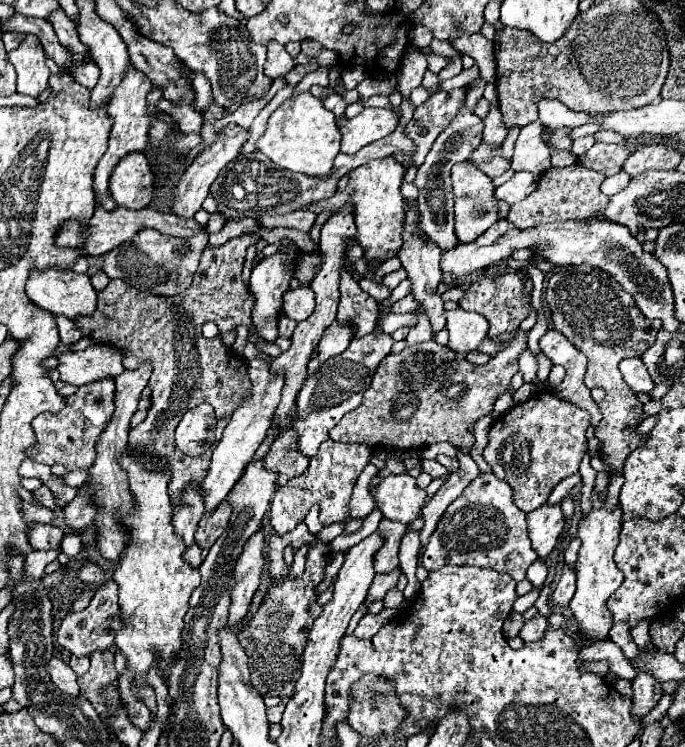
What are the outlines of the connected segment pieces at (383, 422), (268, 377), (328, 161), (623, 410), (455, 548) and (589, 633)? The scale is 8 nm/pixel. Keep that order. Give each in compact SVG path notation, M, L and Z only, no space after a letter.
M517 331L515 343L499 351L485 365L469 363L435 339L407 345L401 353L389 353L379 363L371 387L363 395L363 403L347 413L347 417L331 429L329 437L341 443L365 443L369 447L409 451L421 451L437 441L471 449L475 437L469 427L473 427L481 415L493 411L497 395L509 387L511 377L519 371L517 357L523 349L527 349L527 333Z
M249 361L249 377L251 377L251 399L245 401L231 417L229 425L223 431L223 437L219 441L219 445L213 451L213 459L211 459L211 467L207 473L207 479L203 481L203 489L205 493L205 511L215 509L215 505L219 505L227 493L231 491L231 487L237 483L237 479L241 477L245 465L253 459L253 453L257 451L257 447L263 443L267 429L271 427L271 417L273 411L277 409L279 403L279 393L283 387L283 377L275 377L269 373L269 365L263 361Z
M309 91L287 99L267 121L263 137L257 141L257 149L265 153L281 169L305 173L309 177L327 179L333 173L333 161L339 155L341 133L335 123L335 115L325 109L323 101Z
M581 265L581 267L557 267L553 277L547 283L547 303L551 309L551 319L557 331L561 331L573 345L587 355L587 373L585 373L585 385L591 387L601 387L605 389L605 399L599 403L599 411L603 413L603 419L597 425L595 437L603 443L601 459L605 465L611 467L613 473L623 471L623 463L631 451L637 447L645 445L649 435L637 433L637 427L643 421L643 403L637 399L637 395L629 389L629 385L623 381L623 375L619 373L619 361L625 357L641 357L651 343L657 337L657 331L661 327L659 319L647 319L639 309L635 309L635 301L631 301L629 293L623 293L623 287L617 285L617 281L611 281L607 273L601 269L591 269L591 265Z
M493 473L479 475L447 507L429 539L427 551L423 551L423 567L427 571L437 571L445 565L477 565L507 573L515 581L525 579L525 573L533 561L537 561L537 553L527 535L525 513L515 507L511 485L497 479Z
M593 509L581 523L579 523L579 539L583 541L579 559L577 559L577 591L575 597L571 599L569 607L573 611L573 617L577 621L579 633L583 639L589 643L599 643L609 639L609 631L613 627L613 615L607 609L607 599L619 589L623 583L623 573L619 573L613 553L615 545L619 541L619 529L621 529L621 513L619 509L607 511L603 509Z

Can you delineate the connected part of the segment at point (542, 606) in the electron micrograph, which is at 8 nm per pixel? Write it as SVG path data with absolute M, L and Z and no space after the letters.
M545 583L543 589L541 589L541 595L539 595L537 603L535 603L537 611L539 611L541 615L545 615L545 617L551 613L551 607L549 607L549 593L551 593L551 583Z

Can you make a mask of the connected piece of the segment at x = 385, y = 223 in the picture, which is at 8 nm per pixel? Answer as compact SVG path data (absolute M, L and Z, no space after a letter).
M373 159L349 173L349 185L343 193L335 193L331 199L321 201L317 205L309 205L311 211L321 213L331 207L339 211L347 201L355 205L355 225L357 237L355 241L365 249L365 259L387 259L389 253L397 253L403 233L403 195L399 191L405 175L405 165L397 159Z

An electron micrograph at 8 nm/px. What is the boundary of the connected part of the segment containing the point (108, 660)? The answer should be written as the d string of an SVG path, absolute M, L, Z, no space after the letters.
M113 651L93 653L89 659L91 659L91 667L85 675L79 677L79 685L81 685L81 693L91 701L95 711L99 715L103 715L103 713L107 713L107 705L105 705L99 689L105 683L117 683L117 671L113 667Z

